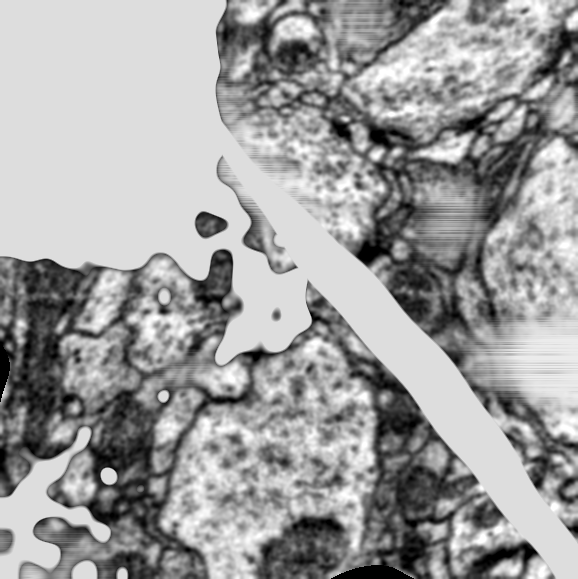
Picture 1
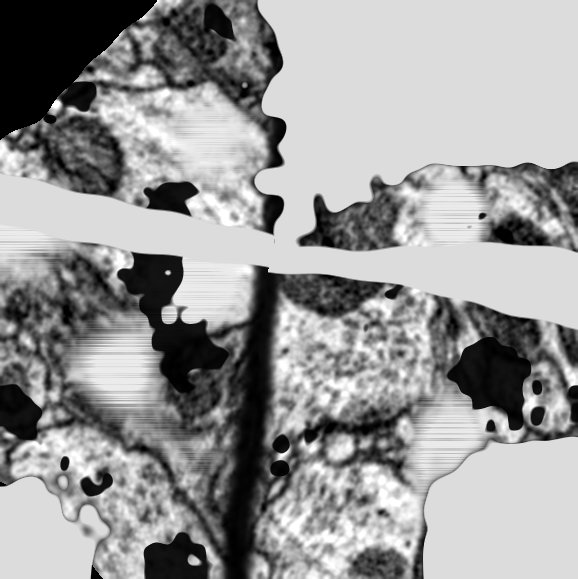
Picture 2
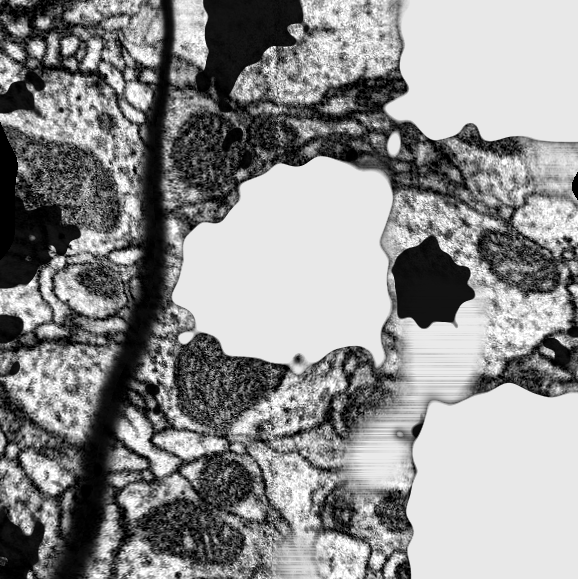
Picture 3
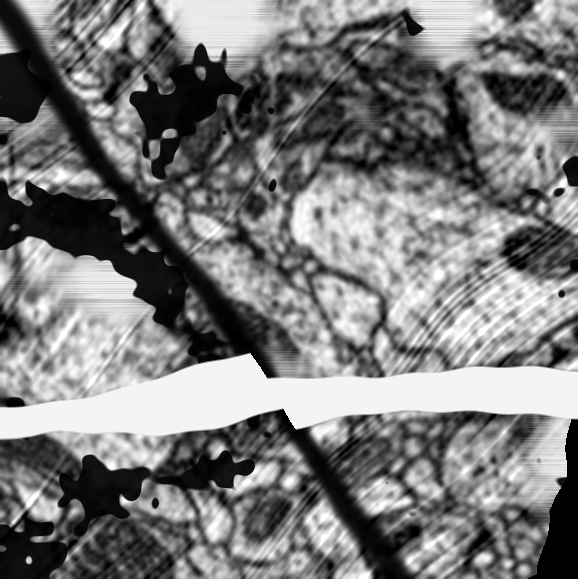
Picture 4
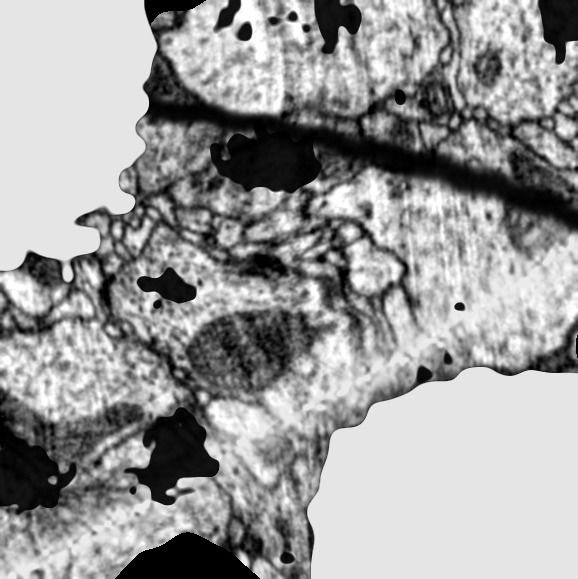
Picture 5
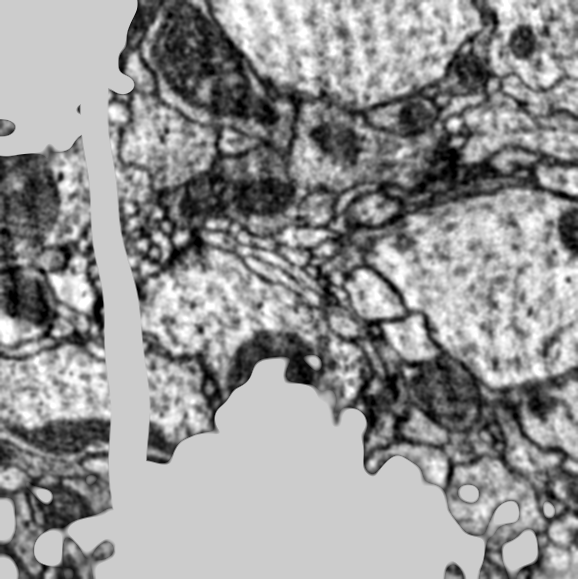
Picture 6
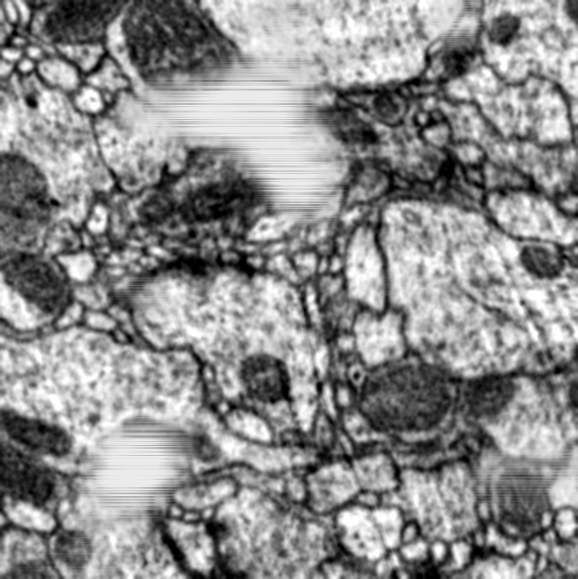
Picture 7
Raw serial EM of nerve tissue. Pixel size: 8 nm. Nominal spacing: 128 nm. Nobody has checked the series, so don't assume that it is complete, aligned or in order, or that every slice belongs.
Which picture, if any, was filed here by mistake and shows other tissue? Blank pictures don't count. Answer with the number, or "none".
none

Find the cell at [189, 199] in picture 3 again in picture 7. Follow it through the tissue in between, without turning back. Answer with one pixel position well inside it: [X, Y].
[141, 147]

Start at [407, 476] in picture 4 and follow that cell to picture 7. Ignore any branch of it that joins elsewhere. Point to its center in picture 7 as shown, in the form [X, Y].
[354, 423]

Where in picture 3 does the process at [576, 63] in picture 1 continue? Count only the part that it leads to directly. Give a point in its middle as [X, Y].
[113, 51]

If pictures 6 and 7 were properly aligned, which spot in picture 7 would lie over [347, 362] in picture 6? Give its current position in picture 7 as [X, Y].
[319, 378]

